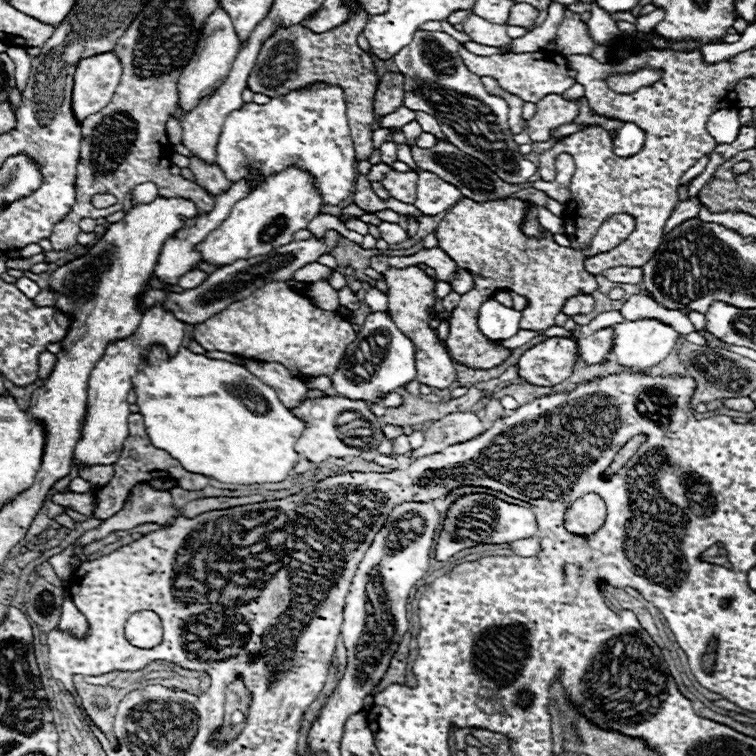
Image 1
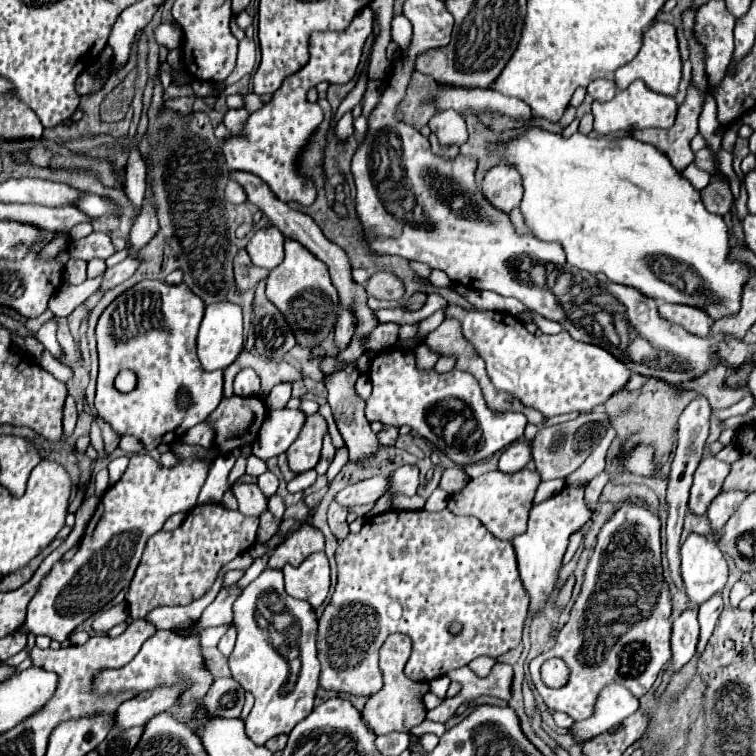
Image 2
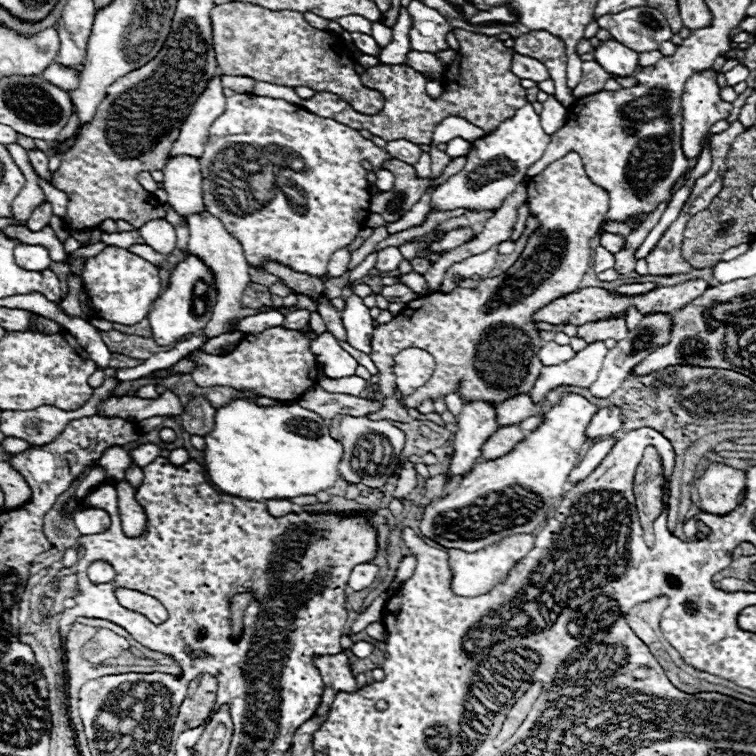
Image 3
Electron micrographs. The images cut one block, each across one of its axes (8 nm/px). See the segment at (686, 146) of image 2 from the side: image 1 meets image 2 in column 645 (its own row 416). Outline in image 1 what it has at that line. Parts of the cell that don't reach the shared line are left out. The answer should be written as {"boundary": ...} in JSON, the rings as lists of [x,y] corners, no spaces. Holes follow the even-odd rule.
{"boundary":[[[130,414],[130,434],[124,442],[124,448],[122,448],[122,454],[118,458],[118,462],[114,464],[114,478],[98,488],[96,492],[96,510],[94,510],[94,518],[100,518],[100,520],[106,520],[110,516],[114,516],[116,512],[120,512],[128,500],[128,496],[132,494],[132,488],[142,482],[142,480],[148,480],[148,478],[172,478],[178,482],[180,488],[184,490],[202,490],[210,484],[210,478],[208,476],[198,476],[198,474],[192,474],[192,472],[186,472],[180,462],[176,462],[168,452],[164,450],[158,450],[150,444],[148,440],[148,434],[144,430],[144,422],[142,422],[142,416],[140,414]]]}

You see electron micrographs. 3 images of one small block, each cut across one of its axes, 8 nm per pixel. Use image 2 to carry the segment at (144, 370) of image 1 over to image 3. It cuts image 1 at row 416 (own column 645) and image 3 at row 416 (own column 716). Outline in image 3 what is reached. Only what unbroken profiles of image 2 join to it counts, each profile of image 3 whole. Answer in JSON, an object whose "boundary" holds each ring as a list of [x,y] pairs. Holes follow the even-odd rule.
{"boundary":[[[232,400],[228,406],[222,406],[216,410],[216,424],[214,424],[214,430],[204,436],[206,440],[206,458],[204,458],[204,466],[206,466],[206,474],[208,478],[212,480],[212,484],[216,484],[222,492],[226,494],[232,494],[232,496],[238,496],[238,498],[244,498],[244,500],[258,500],[258,502],[264,502],[264,500],[292,500],[296,496],[304,496],[304,494],[318,494],[320,490],[328,490],[334,486],[334,482],[338,480],[338,464],[342,460],[342,446],[340,442],[336,442],[330,432],[328,432],[328,422],[324,418],[320,418],[318,414],[314,412],[308,412],[306,408],[300,408],[296,406],[294,402],[282,402],[282,404],[276,404],[276,406],[270,406],[270,408],[262,408],[262,406],[256,406],[254,402],[250,400]]]}

